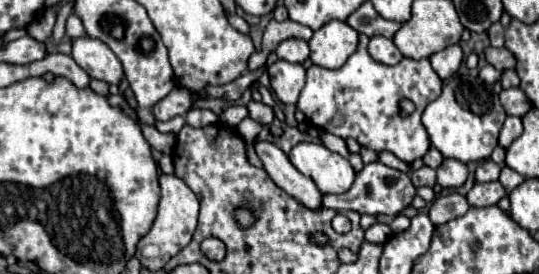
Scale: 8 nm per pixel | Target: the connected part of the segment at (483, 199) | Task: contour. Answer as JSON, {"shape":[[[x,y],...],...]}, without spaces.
{"shape":[[[491,181],[491,183],[475,183],[473,189],[467,193],[467,201],[471,207],[489,207],[489,205],[497,205],[499,199],[505,197],[505,189],[499,181]]]}

